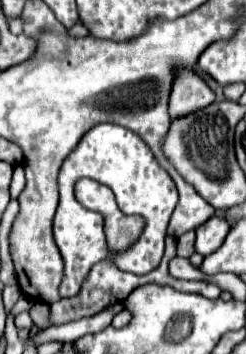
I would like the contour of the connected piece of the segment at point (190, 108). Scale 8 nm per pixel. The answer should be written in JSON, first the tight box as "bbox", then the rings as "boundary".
{"bbox":[169,70,215,118],"boundary":[[[193,70],[177,74],[173,90],[171,90],[171,100],[169,100],[171,118],[193,114],[201,108],[207,108],[213,102],[215,102],[215,94]]]}

